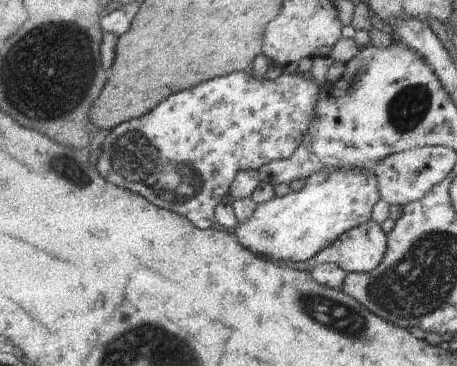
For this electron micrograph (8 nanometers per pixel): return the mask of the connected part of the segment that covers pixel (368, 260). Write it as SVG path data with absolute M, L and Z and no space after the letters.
M374 220L347 231L332 246L309 261L313 268L333 264L349 273L372 273L385 260L387 233Z

